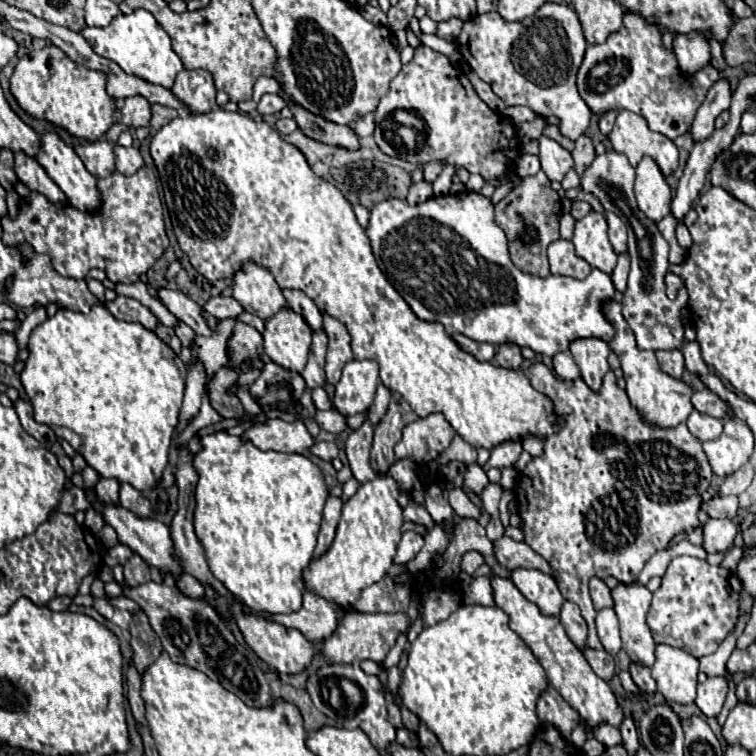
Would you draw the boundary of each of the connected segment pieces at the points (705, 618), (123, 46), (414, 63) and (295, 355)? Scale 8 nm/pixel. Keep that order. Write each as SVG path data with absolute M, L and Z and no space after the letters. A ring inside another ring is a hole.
M692 556L674 558L662 576L662 584L654 592L648 610L648 626L652 630L654 642L680 648L694 658L716 652L720 642L736 628L738 620L744 616L740 610L740 592L742 584L730 570L712 566L706 560Z
M134 10L132 14L118 14L106 28L84 26L80 34L90 42L92 50L98 56L104 56L116 62L124 72L134 74L150 84L160 84L164 88L172 88L176 74L184 68L180 56L174 52L168 34L156 22L156 18L148 10Z
M426 46L416 48L414 58L408 64L404 64L400 74L392 80L390 92L380 100L374 112L374 120L374 140L384 154L404 158L412 164L444 160L446 164L452 164L456 168L464 166L468 172L478 172L484 176L484 180L494 182L496 186L500 186L506 180L506 168L518 156L520 142L514 124L510 124L510 120L506 118L502 122L502 118L494 110L490 110L484 100L480 100L468 76L462 74L444 54ZM398 108L414 112L424 120L426 138L422 140L422 146L416 152L398 150L394 140L386 138L384 134L382 122L388 118L388 114L392 114Z
M282 308L266 320L264 330L266 356L290 372L302 372L308 360L312 328L292 308Z

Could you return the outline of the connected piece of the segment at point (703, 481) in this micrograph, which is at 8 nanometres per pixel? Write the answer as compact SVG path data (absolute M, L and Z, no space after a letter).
M542 362L524 370L524 376L538 392L550 398L554 412L562 418L562 428L544 438L544 454L532 458L520 476L516 488L520 530L524 542L556 572L562 596L580 606L582 616L588 622L586 644L590 648L602 648L594 628L596 610L588 592L588 580L592 576L614 576L620 582L636 580L646 560L654 552L668 548L670 540L678 534L686 534L688 542L700 546L702 528L698 508L702 494L710 486L712 468L702 450L702 442L692 436L684 422L676 428L654 428L646 424L626 390L616 386L617 378L612 370L604 376L604 384L598 392L590 390L582 378L558 378Z

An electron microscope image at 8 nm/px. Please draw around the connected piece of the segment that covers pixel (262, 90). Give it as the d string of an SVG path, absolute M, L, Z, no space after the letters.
M260 76L254 84L254 102L258 102L268 92L280 92L280 84L272 76Z

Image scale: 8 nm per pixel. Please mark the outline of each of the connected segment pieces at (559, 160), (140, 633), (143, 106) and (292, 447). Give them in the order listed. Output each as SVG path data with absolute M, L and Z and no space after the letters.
M540 136L538 138L538 146L540 146L538 158L542 162L542 170L546 172L546 176L550 180L562 182L562 178L566 176L566 172L574 164L572 154L566 148L562 148L556 140L548 138L548 136Z
M142 610L132 614L132 622L134 626L130 626L130 634L132 634L130 644L134 648L134 666L140 674L144 674L146 668L152 666L154 660L160 656L162 644L156 632L152 630L148 616Z
M130 96L124 100L124 106L120 110L120 122L128 128L140 128L148 126L152 118L150 102L144 96Z
M280 418L266 420L264 424L254 424L248 430L244 430L240 438L252 442L258 448L286 454L302 454L314 444L314 438L310 436L302 420L288 424Z

